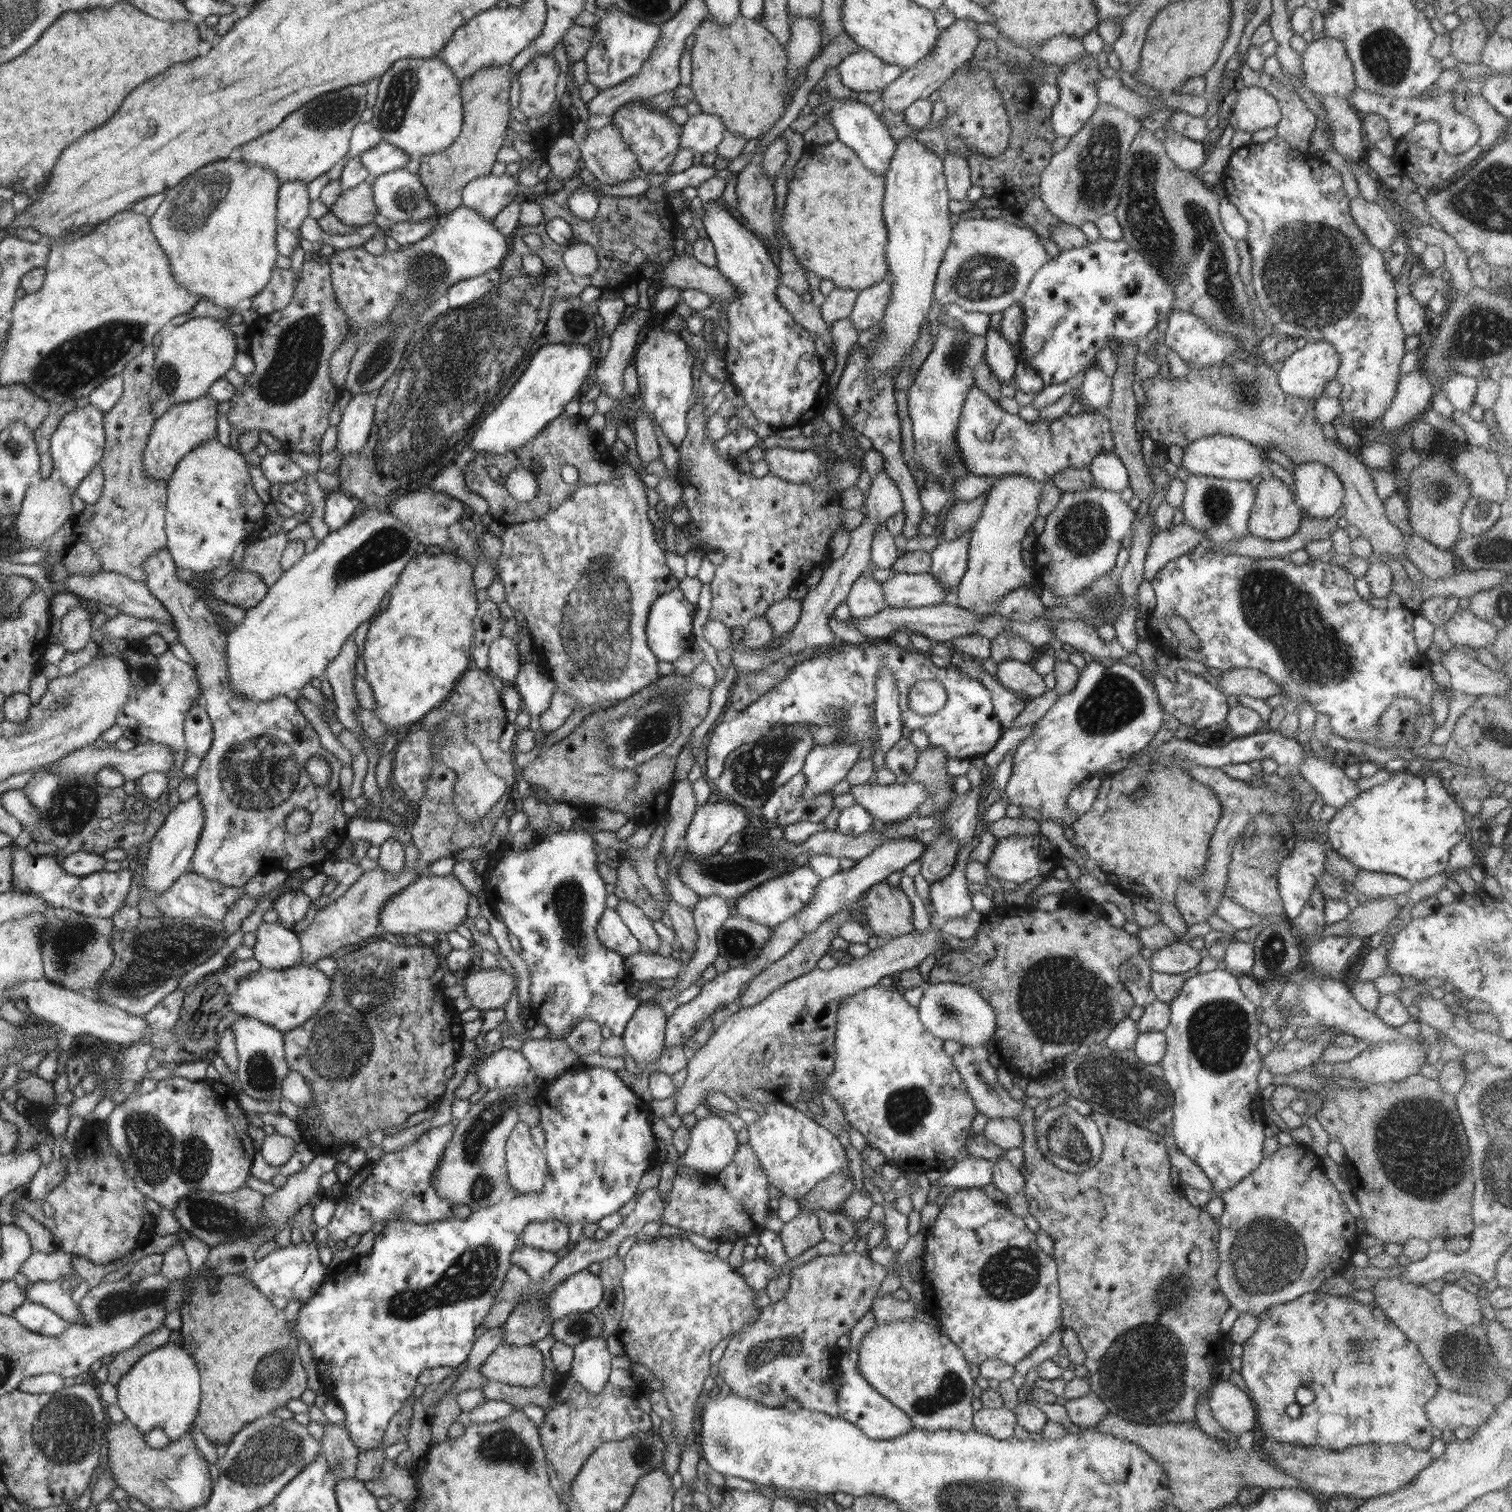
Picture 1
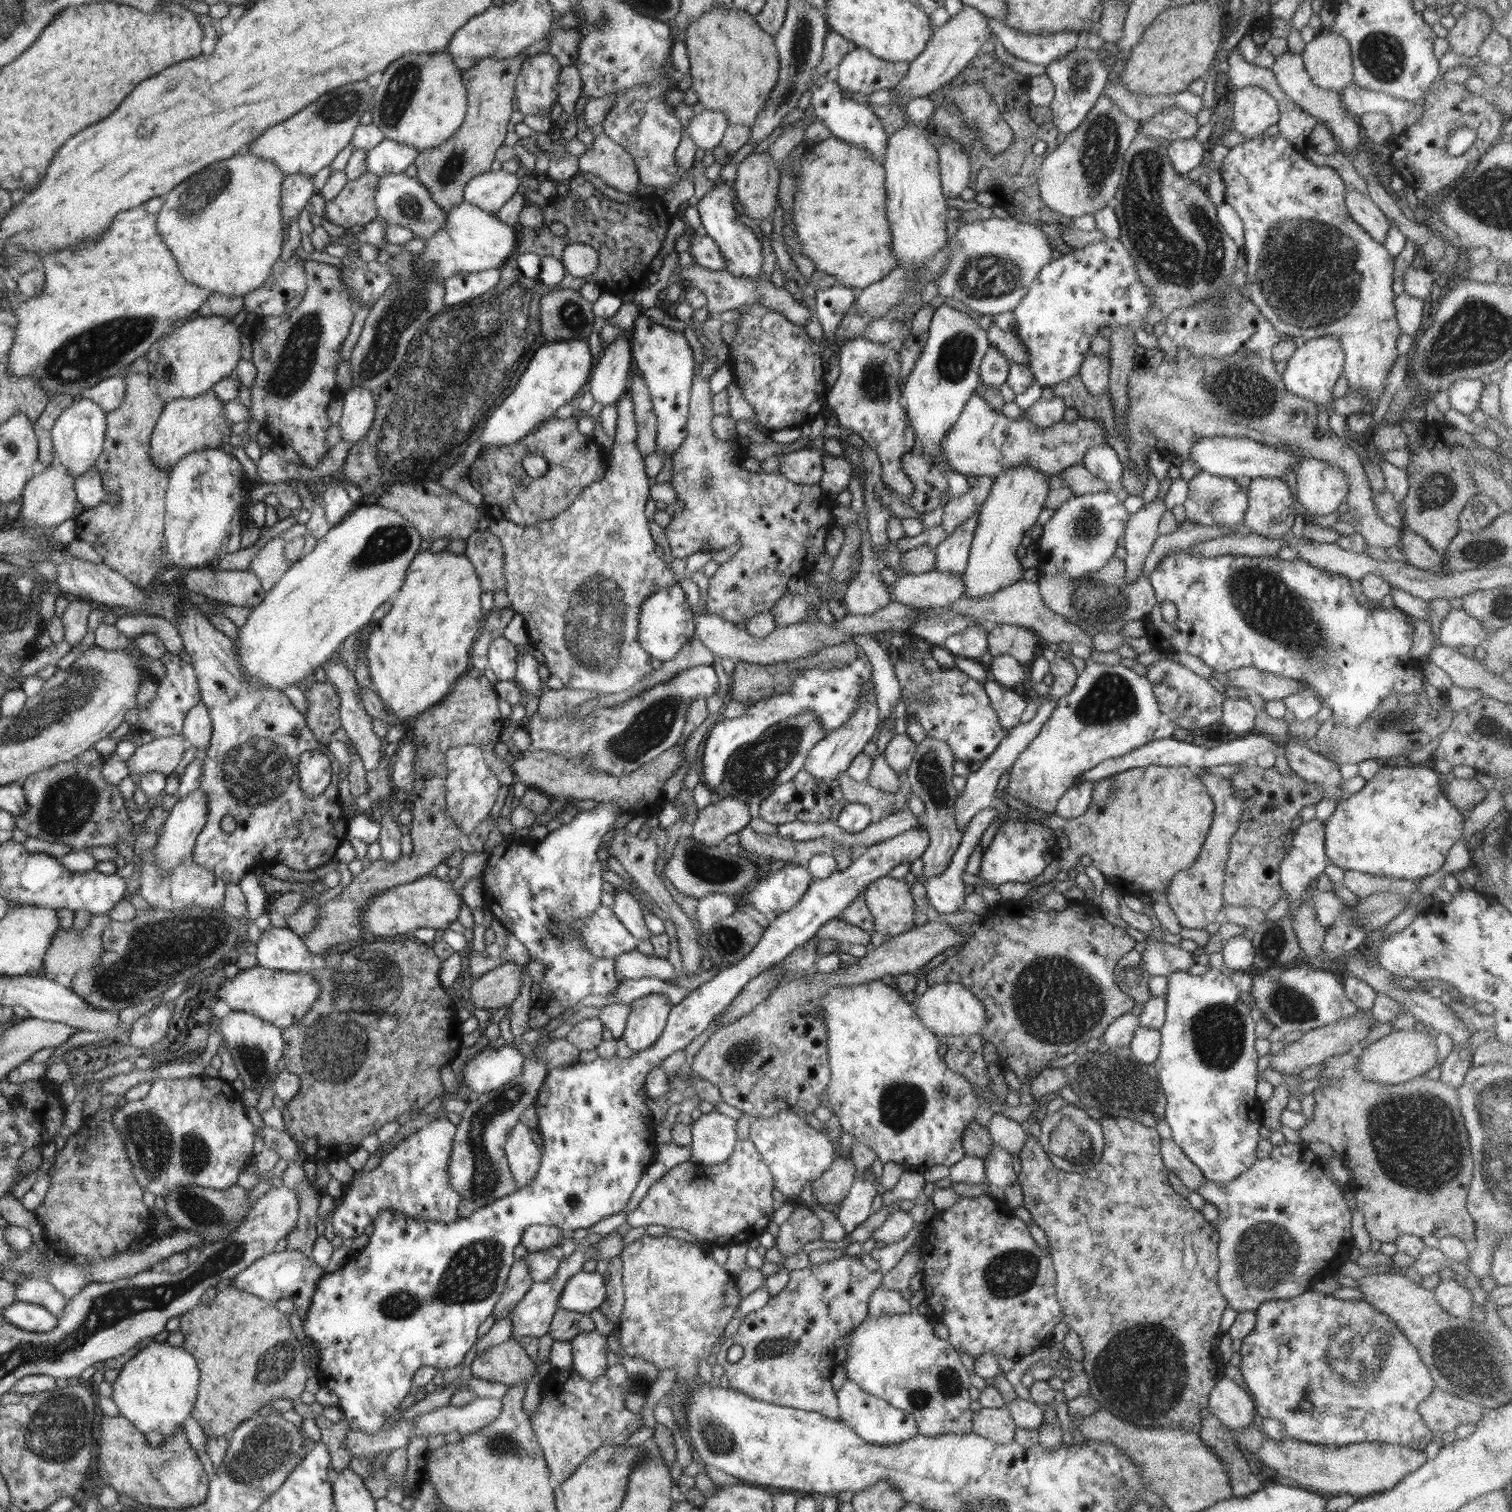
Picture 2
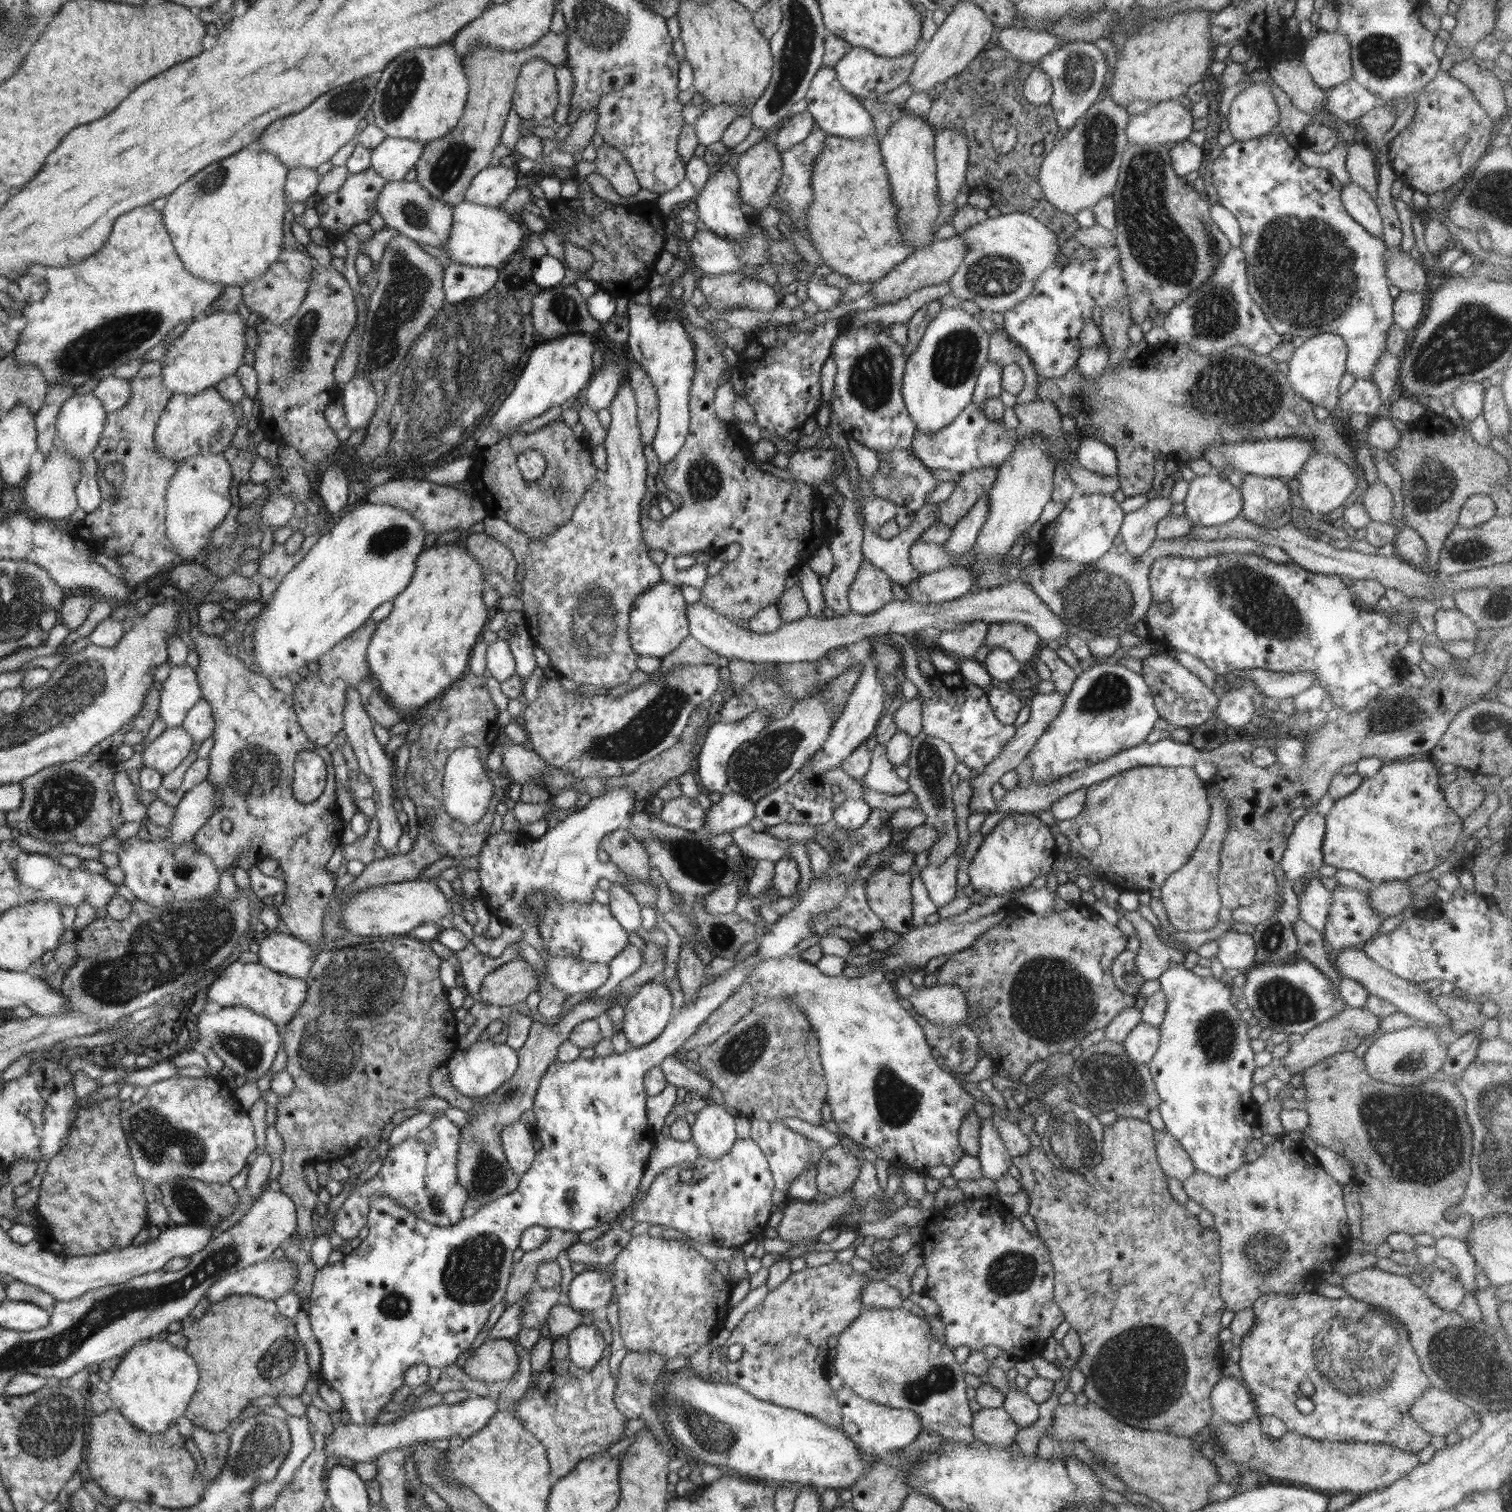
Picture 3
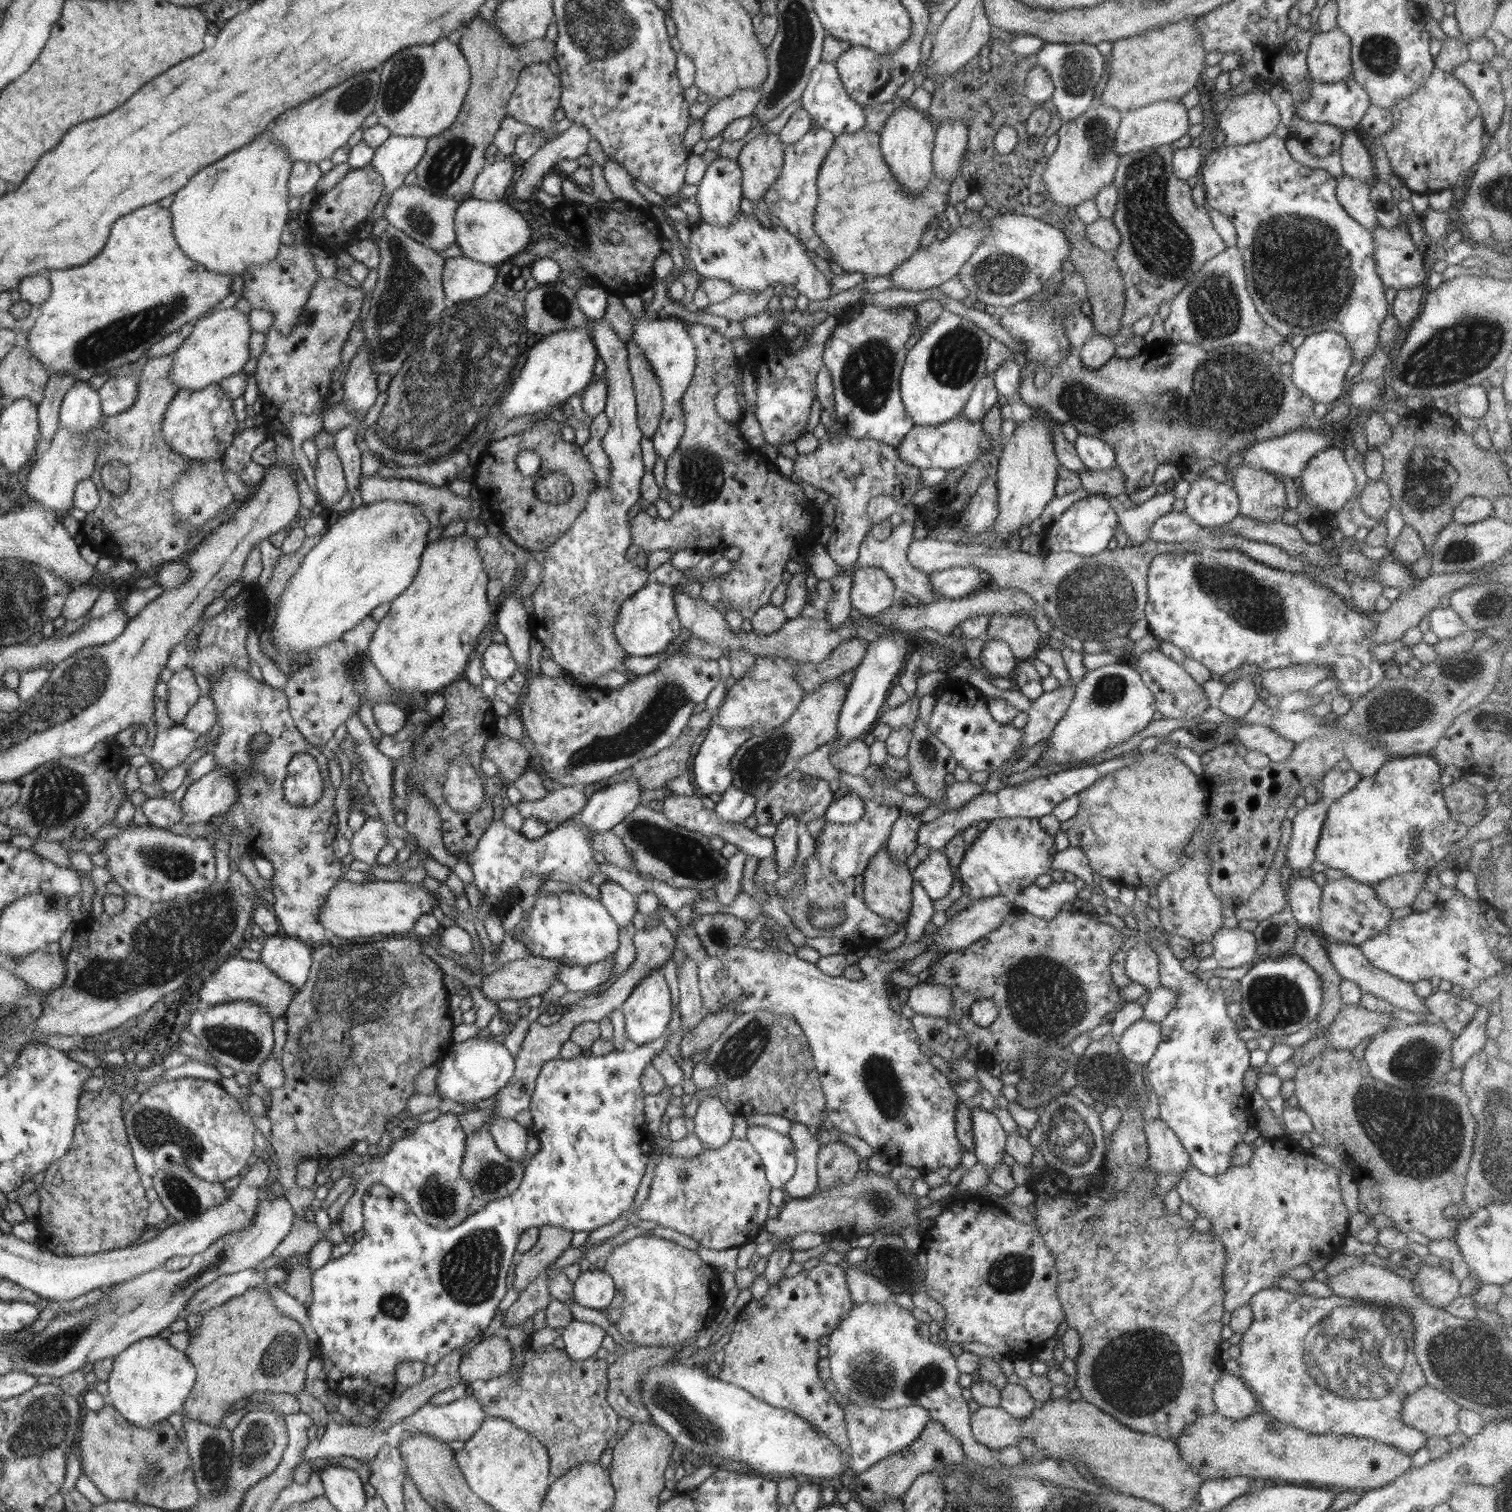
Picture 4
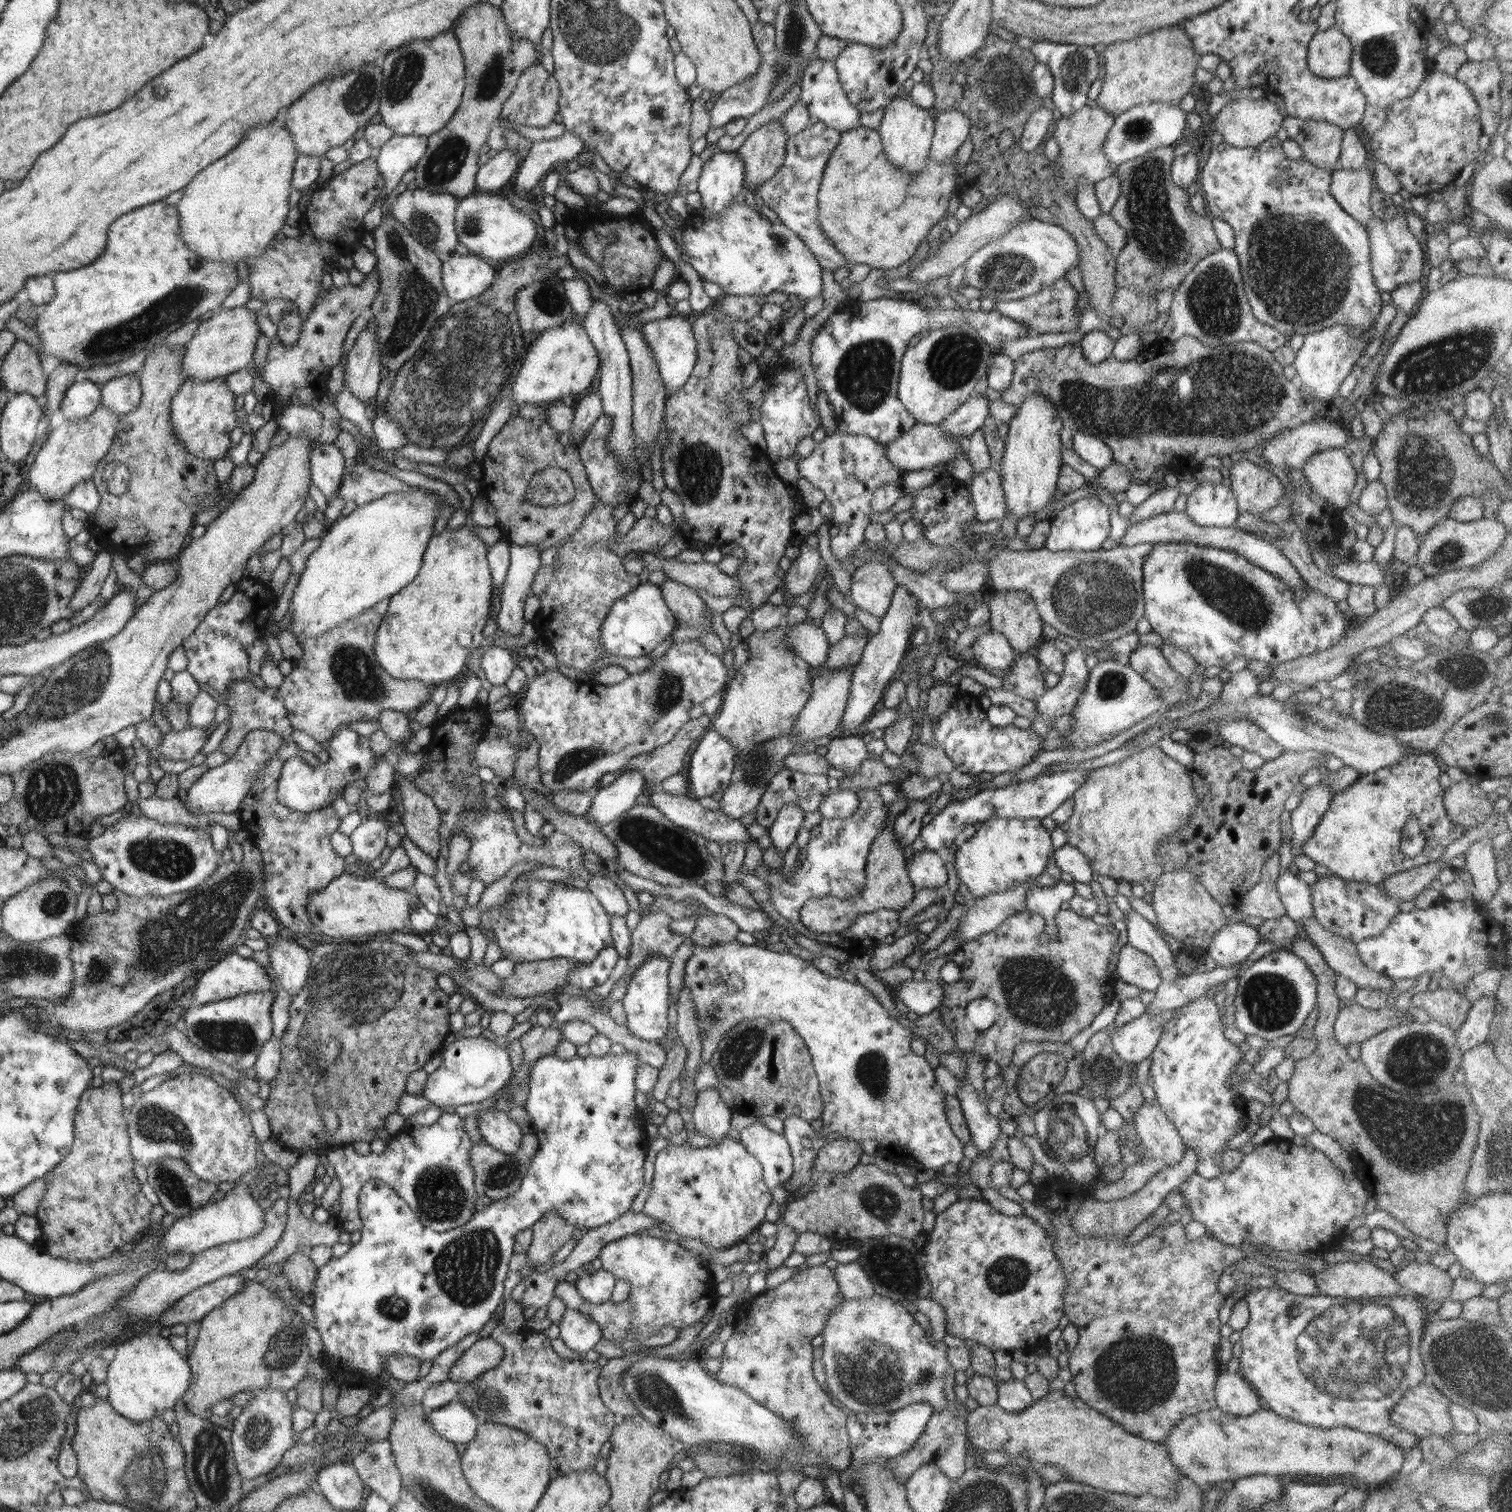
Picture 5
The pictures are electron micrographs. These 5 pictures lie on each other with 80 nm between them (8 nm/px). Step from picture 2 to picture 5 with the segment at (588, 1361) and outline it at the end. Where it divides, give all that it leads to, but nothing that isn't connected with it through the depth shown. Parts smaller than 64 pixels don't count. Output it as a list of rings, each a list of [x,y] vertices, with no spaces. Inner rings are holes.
[[[574,1309],[564,1312],[558,1327],[559,1340],[578,1357],[594,1349],[602,1339],[598,1323]]]

